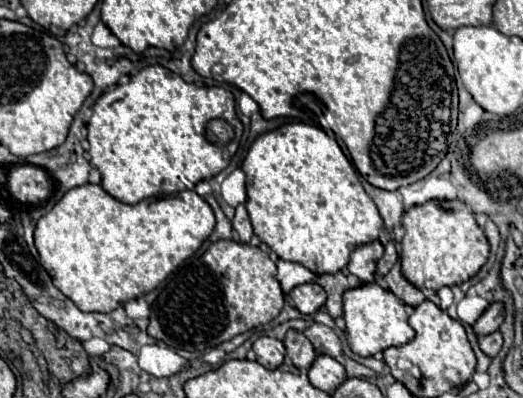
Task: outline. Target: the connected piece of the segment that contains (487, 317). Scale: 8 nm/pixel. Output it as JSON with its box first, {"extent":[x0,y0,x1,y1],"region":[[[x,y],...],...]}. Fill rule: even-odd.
{"extent":[472,303,504,335],"region":[[[492,303],[472,327],[474,327],[476,335],[490,335],[490,333],[498,331],[502,321],[504,321],[504,307],[502,307],[502,303]]]}

